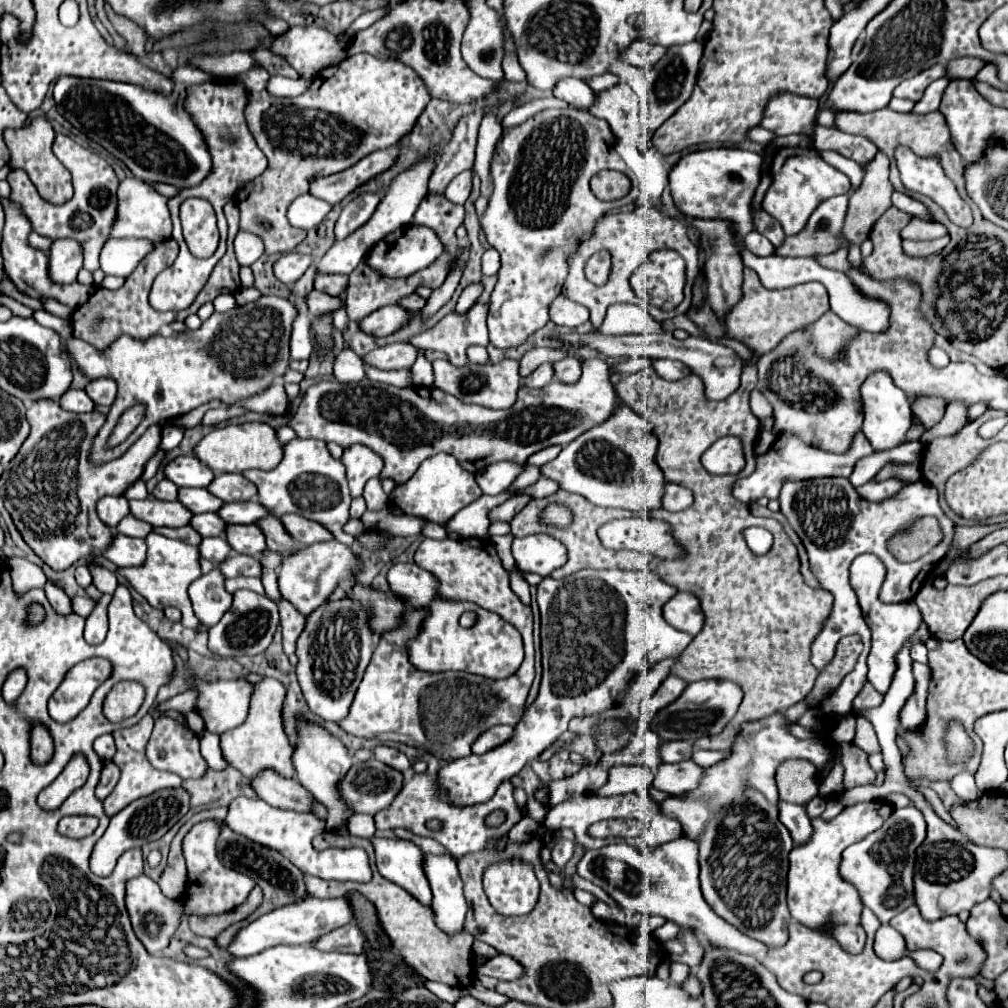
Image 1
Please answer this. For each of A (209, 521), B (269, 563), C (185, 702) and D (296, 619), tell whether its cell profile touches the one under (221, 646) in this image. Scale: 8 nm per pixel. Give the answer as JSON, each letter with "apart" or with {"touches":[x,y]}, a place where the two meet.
{"A":"apart","B":{"touches":[270,598]},"C":"apart","D":{"touches":[279,616]}}

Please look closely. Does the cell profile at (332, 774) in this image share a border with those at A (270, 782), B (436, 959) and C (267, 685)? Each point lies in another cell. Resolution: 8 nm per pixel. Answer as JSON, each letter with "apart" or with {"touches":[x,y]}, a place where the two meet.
{"A":{"touches":[303,786]},"B":{"touches":[334,832]},"C":{"touches":[292,762]}}

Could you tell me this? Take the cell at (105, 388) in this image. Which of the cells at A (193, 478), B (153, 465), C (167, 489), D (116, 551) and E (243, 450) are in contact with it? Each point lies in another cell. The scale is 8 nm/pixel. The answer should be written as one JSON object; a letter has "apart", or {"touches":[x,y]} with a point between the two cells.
{"A":"apart","B":"apart","C":"apart","D":"apart","E":"apart"}

